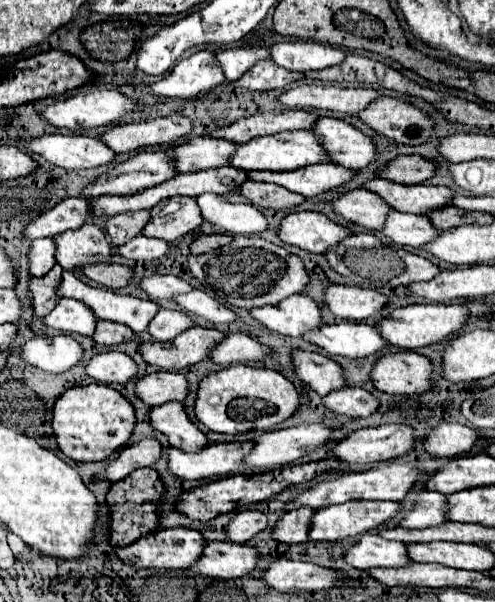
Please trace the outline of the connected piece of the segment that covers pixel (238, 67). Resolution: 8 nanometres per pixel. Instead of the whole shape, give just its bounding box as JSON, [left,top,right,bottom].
[214,47,270,81]

